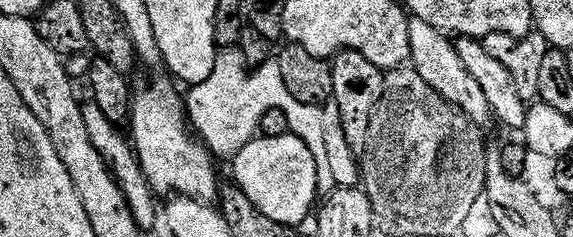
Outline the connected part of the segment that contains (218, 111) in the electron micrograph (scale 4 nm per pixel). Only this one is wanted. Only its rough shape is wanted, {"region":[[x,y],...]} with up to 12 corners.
{"region":[[217,54],[187,90],[186,118],[213,156],[235,155],[262,113],[324,143],[321,108],[286,89],[279,62]]}

